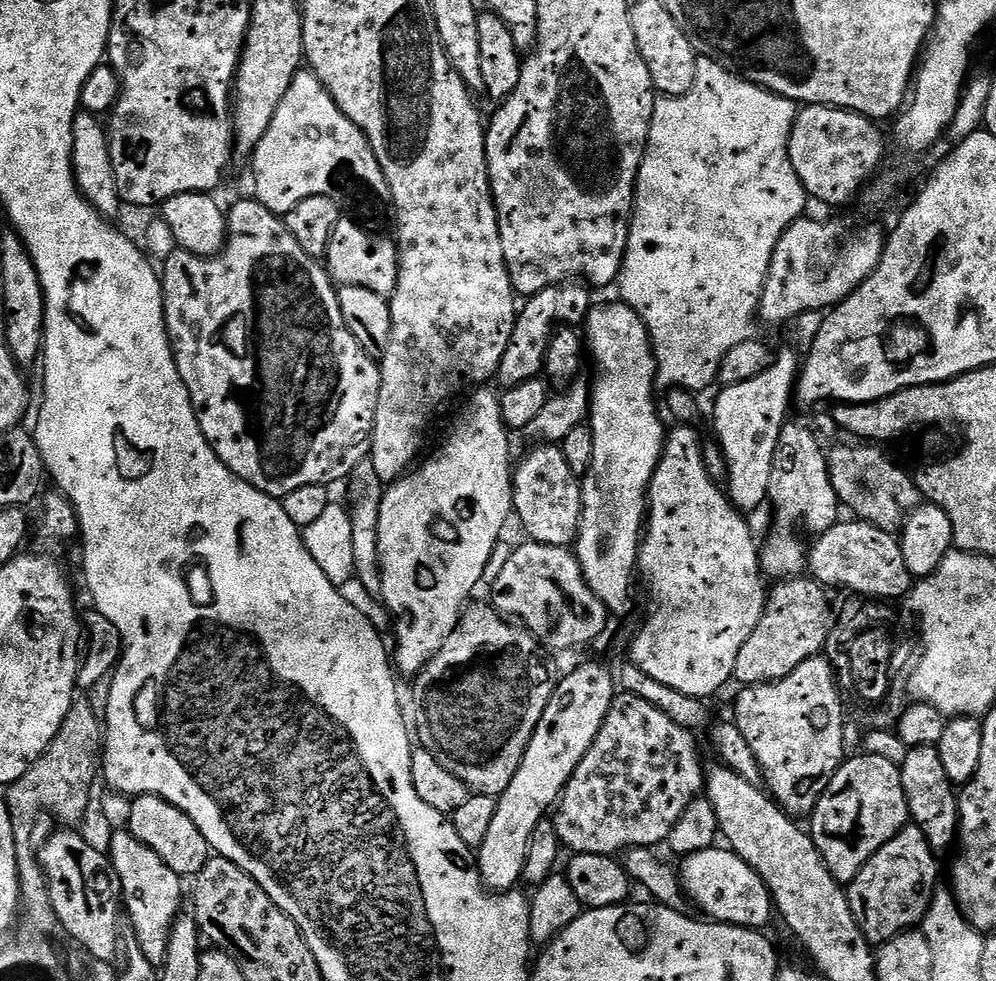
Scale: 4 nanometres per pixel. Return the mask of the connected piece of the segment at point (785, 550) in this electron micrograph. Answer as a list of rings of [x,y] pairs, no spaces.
[[[786,422],[778,434],[778,447],[770,466],[767,503],[772,504],[776,525],[768,532],[768,541],[759,549],[759,571],[773,581],[799,576],[808,563],[809,545],[800,537],[800,528],[812,534],[830,530],[841,519],[842,505],[831,484],[828,458],[820,449],[820,440],[804,424]]]

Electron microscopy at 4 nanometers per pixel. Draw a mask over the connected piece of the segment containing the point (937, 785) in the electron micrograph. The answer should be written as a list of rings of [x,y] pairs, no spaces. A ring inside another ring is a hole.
[[[935,746],[909,748],[906,758],[898,767],[911,823],[920,828],[922,834],[926,834],[926,842],[933,852],[943,854],[948,847],[951,849],[957,843],[960,805],[957,789],[950,782],[950,778],[946,778],[946,770],[942,766],[938,750]]]

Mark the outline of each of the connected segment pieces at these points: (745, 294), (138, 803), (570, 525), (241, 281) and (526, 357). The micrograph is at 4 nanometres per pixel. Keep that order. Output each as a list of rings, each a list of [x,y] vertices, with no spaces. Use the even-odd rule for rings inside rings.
[[[697,55],[696,57],[696,77],[694,78],[694,86],[692,89],[681,96],[661,95],[659,99],[657,99],[654,110],[652,111],[652,125],[650,126],[650,134],[648,135],[648,145],[644,151],[642,166],[638,170],[638,178],[636,179],[636,198],[632,202],[632,222],[628,229],[628,245],[626,246],[626,254],[624,255],[624,265],[620,268],[618,289],[620,288],[619,299],[623,301],[623,303],[629,304],[629,306],[631,306],[642,318],[644,325],[648,327],[648,335],[652,338],[652,350],[656,353],[655,383],[659,385],[661,389],[687,388],[689,393],[696,394],[696,392],[702,391],[703,388],[710,387],[712,383],[715,385],[718,380],[720,360],[726,354],[730,354],[730,350],[734,350],[734,346],[738,346],[738,342],[746,342],[757,335],[756,324],[758,320],[757,312],[760,306],[760,291],[764,288],[766,274],[770,270],[770,258],[774,258],[774,250],[778,246],[782,234],[794,223],[794,221],[801,219],[801,217],[805,215],[804,207],[810,204],[810,197],[808,193],[805,192],[802,182],[798,178],[798,174],[794,174],[794,166],[790,162],[790,154],[788,153],[790,134],[792,133],[794,122],[796,121],[797,111],[798,105],[796,101],[788,100],[784,96],[779,96],[770,90],[760,88],[757,84],[751,84],[750,81],[744,80],[734,72],[726,72],[724,71],[723,64],[714,62],[710,58],[701,55]]]
[[[137,796],[132,800],[127,831],[138,838],[142,846],[150,846],[150,850],[154,850],[154,854],[158,854],[158,858],[162,858],[162,862],[166,862],[166,866],[181,878],[195,878],[202,866],[206,866],[210,849],[206,838],[202,838],[202,830],[198,830],[198,826],[194,826],[178,806],[160,796]]]
[[[547,442],[539,445],[533,452],[524,456],[524,461],[515,465],[512,474],[512,506],[514,513],[521,519],[524,527],[524,535],[531,543],[545,544],[555,548],[568,548],[575,545],[576,535],[580,529],[580,518],[582,516],[582,494],[580,493],[581,477],[570,470],[562,450],[555,444]]]
[[[255,198],[249,200],[240,200],[231,209],[226,212],[228,221],[228,238],[224,245],[224,251],[218,256],[196,256],[192,252],[177,250],[174,254],[170,254],[170,258],[163,261],[162,264],[162,283],[164,285],[164,317],[166,318],[166,326],[168,327],[168,337],[172,343],[172,353],[176,359],[176,369],[182,378],[182,382],[186,386],[186,390],[190,390],[190,402],[196,411],[198,418],[198,426],[202,430],[202,434],[206,434],[206,442],[210,442],[210,446],[214,450],[214,454],[218,454],[220,461],[227,466],[234,474],[238,474],[238,478],[242,478],[242,482],[246,482],[250,486],[254,486],[258,490],[262,490],[268,496],[282,498],[286,494],[290,494],[290,490],[298,490],[298,486],[314,486],[322,484],[332,486],[335,480],[351,477],[352,471],[369,455],[370,445],[372,442],[372,427],[374,426],[374,414],[378,410],[378,390],[380,389],[380,366],[373,357],[367,356],[362,350],[362,346],[354,338],[354,334],[350,334],[350,330],[346,326],[346,322],[342,318],[342,310],[338,306],[338,298],[336,297],[338,288],[331,276],[328,275],[328,269],[317,257],[306,254],[306,250],[302,250],[302,246],[298,246],[298,242],[294,242],[294,234],[290,234],[290,230],[286,230],[283,219],[277,216],[275,212],[270,211],[266,206],[262,206],[260,201]]]
[[[565,282],[550,286],[523,301],[516,318],[514,334],[510,338],[510,346],[506,346],[506,354],[502,354],[500,363],[498,380],[504,383],[505,389],[513,388],[515,384],[526,380],[537,379],[543,373],[544,355],[558,322],[564,326],[583,325],[588,319],[588,312],[594,306],[591,294],[593,295],[587,283]]]

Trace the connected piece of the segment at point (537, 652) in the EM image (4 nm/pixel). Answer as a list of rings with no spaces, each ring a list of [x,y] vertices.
[[[487,603],[474,604],[461,611],[460,621],[456,623],[456,629],[452,631],[450,638],[444,640],[444,645],[438,650],[438,654],[434,654],[434,658],[430,658],[430,662],[422,669],[420,675],[415,677],[413,684],[416,685],[412,688],[412,708],[416,711],[414,736],[419,747],[428,750],[437,763],[446,766],[446,770],[450,770],[450,774],[458,777],[473,793],[498,798],[506,790],[506,786],[510,786],[514,774],[518,774],[518,766],[522,766],[526,746],[530,746],[530,738],[542,718],[542,710],[546,710],[546,702],[550,702],[552,697],[554,676],[552,680],[552,668],[548,665],[549,649],[545,648],[527,628],[519,623],[509,622]]]

